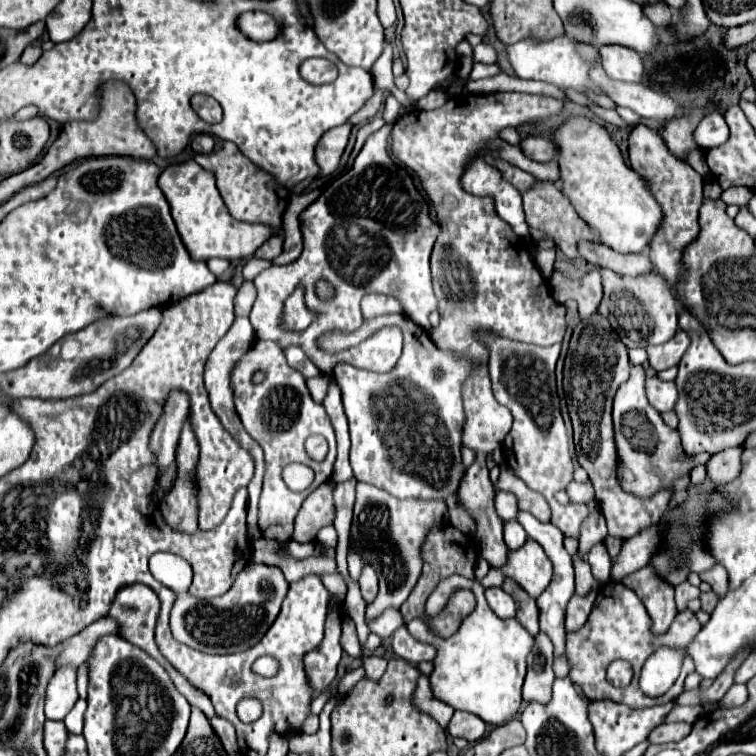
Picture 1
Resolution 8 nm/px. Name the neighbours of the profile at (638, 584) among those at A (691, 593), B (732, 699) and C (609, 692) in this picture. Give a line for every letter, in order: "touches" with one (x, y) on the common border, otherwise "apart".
A: touches (675, 601)
B: apart
C: touches (647, 611)

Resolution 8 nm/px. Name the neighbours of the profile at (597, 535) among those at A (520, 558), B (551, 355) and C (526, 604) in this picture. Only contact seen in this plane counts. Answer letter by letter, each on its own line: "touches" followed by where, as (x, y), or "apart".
A: apart
B: touches (581, 525)
C: apart

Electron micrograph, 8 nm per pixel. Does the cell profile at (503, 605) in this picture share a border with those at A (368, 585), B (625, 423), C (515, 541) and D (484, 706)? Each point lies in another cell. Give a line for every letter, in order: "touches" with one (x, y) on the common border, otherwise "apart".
A: apart
B: apart
C: apart
D: touches (493, 610)

